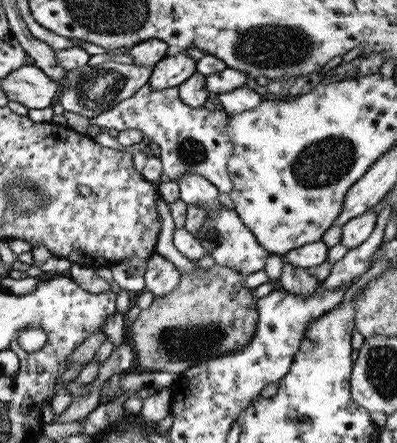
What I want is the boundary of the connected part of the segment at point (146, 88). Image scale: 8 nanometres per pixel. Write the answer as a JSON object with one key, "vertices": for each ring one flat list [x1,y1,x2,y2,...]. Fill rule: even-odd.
{"vertices":[[150,83,144,85,132,98,121,101,118,105,103,111,101,117,90,119,101,127,124,131,126,129,141,129,146,142,154,142,160,148,156,156,160,158,163,173,171,181,177,182,185,173,197,173,211,181,219,193,230,193,233,190,233,183,230,179,227,163,233,154,233,143,226,133,226,126,229,115,224,110,210,111,207,108,193,108,180,100,178,86,168,90,152,90]]}

